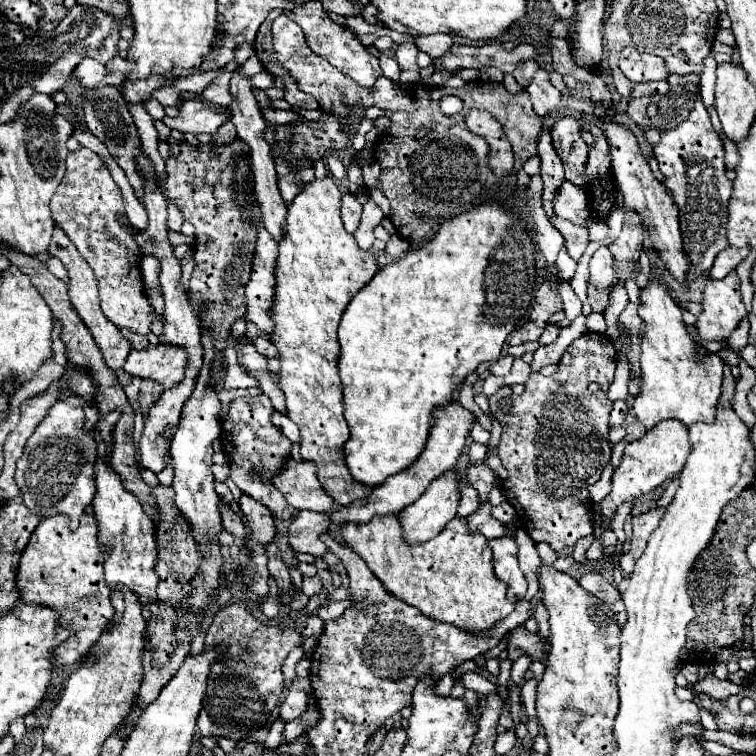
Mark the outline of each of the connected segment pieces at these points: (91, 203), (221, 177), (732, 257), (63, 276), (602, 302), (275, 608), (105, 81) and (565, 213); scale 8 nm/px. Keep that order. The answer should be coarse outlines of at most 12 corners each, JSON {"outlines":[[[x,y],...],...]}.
{"outlines":[[[91,149],[67,155],[57,225],[99,283],[119,329],[151,333],[137,229]],[[169,137],[167,197],[195,227],[189,303],[223,371],[253,229],[233,205],[249,147]],[[723,249],[709,271],[709,279],[727,277],[749,249]],[[55,257],[47,261],[49,269],[55,277],[71,283],[69,273],[61,261]],[[587,291],[587,301],[593,311],[603,313],[607,297],[603,291]],[[268,579],[269,601],[263,603],[265,617],[273,619],[279,613],[278,586]],[[85,57],[75,67],[83,89],[121,87],[123,73],[109,73],[99,61]],[[563,179],[553,209],[589,227],[589,195]]]}

